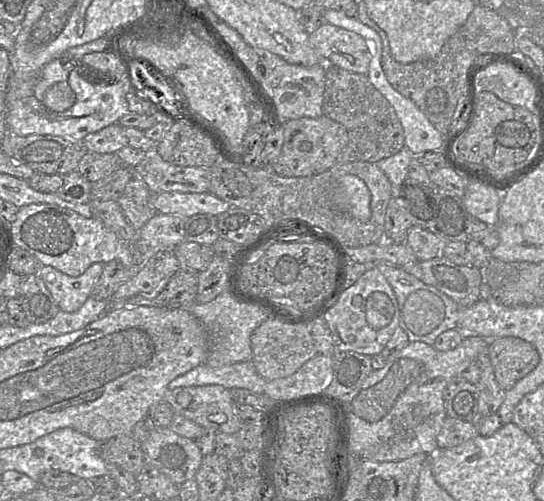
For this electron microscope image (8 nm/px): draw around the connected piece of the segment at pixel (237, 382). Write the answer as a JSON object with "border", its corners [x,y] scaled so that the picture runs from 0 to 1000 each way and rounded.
{"border":[[[436,723],[406,735],[392,735],[377,725],[324,752],[309,768],[309,778],[329,772],[406,768],[417,776],[454,776],[472,786],[485,786],[491,760],[480,752],[463,723]]]}

